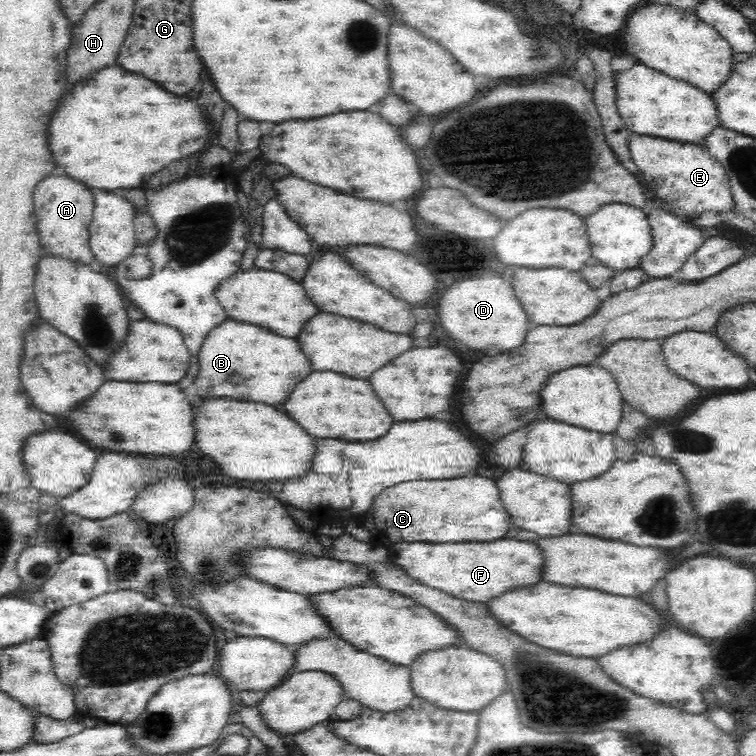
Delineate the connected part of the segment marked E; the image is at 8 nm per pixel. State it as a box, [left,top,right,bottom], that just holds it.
[627,132,735,218]

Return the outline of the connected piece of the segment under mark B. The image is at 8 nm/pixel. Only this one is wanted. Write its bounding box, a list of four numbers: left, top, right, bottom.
[194,320,310,406]

